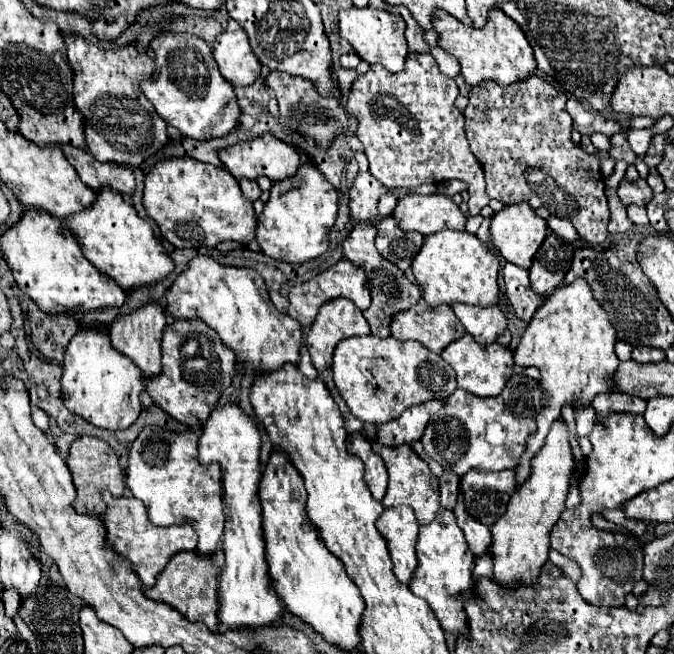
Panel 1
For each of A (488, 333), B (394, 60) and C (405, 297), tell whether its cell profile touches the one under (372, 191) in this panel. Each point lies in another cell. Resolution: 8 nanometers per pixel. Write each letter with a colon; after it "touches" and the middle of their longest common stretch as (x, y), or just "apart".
A: apart
B: apart
C: touches (366, 221)

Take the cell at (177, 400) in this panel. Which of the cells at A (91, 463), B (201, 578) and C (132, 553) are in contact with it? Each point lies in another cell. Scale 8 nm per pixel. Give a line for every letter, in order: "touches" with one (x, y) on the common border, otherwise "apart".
A: apart
B: apart
C: apart

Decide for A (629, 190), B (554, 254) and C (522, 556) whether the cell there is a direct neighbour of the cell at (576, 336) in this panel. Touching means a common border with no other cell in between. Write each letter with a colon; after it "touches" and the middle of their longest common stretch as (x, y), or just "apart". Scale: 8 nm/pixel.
A: apart
B: touches (554, 289)
C: touches (538, 450)

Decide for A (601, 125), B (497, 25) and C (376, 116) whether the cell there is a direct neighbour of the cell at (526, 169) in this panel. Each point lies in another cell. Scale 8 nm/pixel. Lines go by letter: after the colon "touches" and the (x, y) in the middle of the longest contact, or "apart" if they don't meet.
A: touches (568, 113)
B: touches (503, 84)
C: touches (475, 156)

